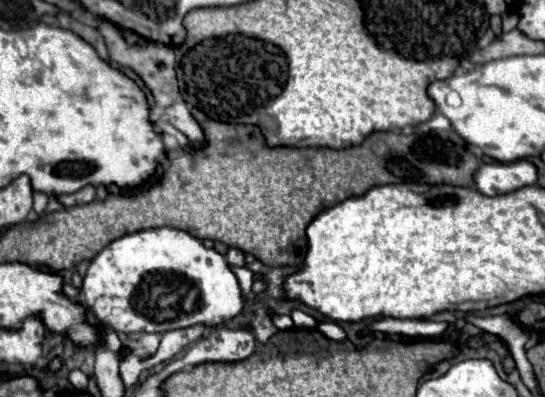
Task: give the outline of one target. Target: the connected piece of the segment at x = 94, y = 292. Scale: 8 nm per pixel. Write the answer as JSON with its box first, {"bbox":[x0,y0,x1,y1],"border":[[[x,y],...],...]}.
{"bbox":[82,228,244,334],"border":[[[176,228],[142,230],[110,242],[100,254],[90,260],[88,272],[82,282],[82,292],[92,314],[118,334],[168,332],[194,324],[214,326],[238,316],[244,310],[240,284],[228,268],[224,256],[220,256],[214,248],[204,248],[198,238]]]}

